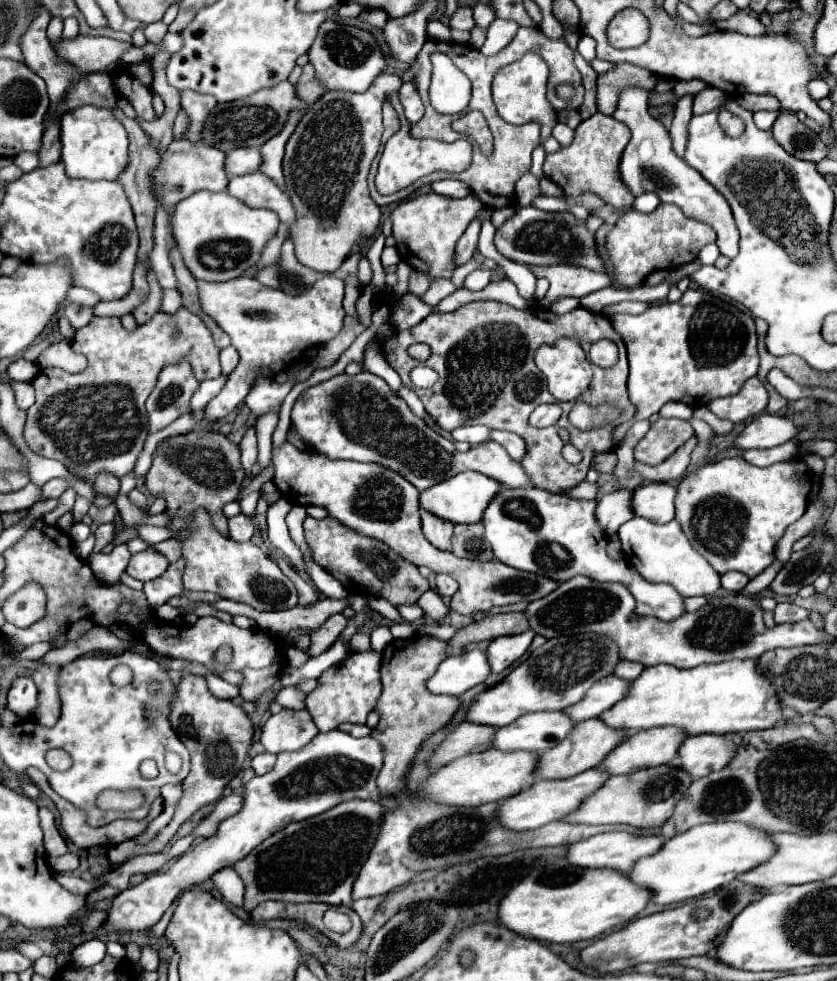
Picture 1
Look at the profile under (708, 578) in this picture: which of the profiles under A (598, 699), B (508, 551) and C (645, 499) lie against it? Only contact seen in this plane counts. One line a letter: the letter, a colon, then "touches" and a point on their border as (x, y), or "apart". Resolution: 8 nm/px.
A: apart
B: touches (651, 582)
C: touches (653, 521)

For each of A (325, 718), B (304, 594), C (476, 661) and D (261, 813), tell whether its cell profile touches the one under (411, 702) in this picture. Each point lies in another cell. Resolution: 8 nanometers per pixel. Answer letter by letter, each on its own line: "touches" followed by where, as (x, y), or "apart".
A: touches (380, 681)
B: apart
C: touches (431, 676)
D: touches (381, 766)

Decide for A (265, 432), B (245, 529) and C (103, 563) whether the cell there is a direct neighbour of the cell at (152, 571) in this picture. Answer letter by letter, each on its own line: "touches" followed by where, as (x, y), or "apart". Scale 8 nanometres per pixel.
A: apart
B: apart
C: touches (127, 563)

